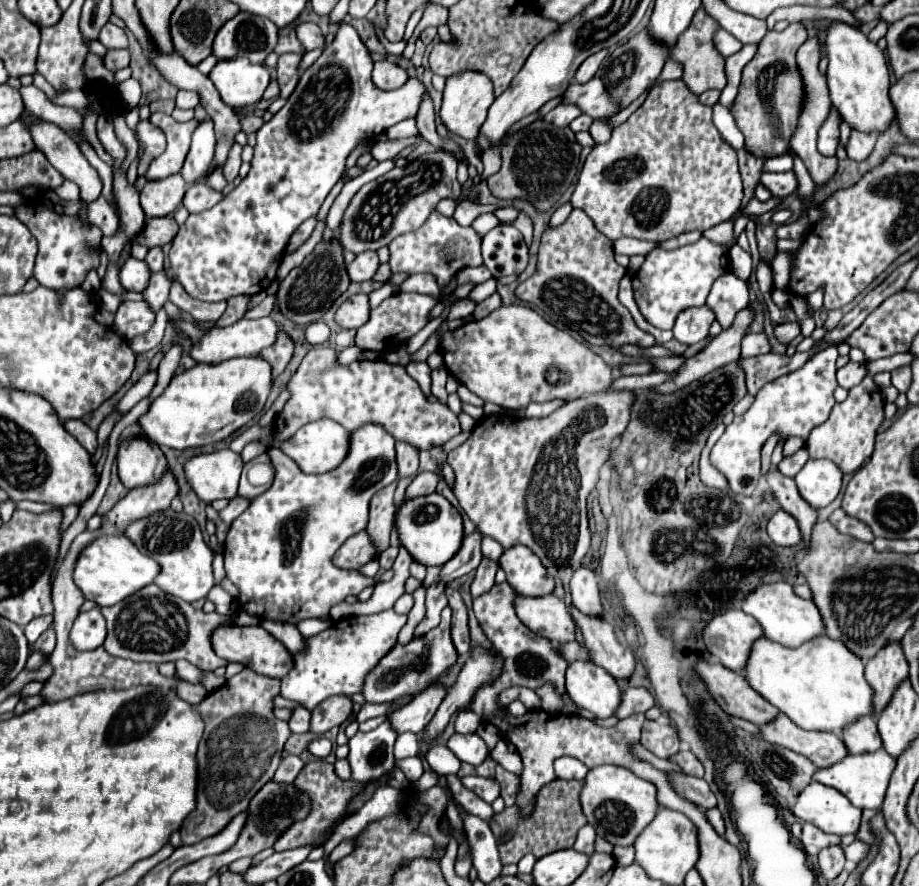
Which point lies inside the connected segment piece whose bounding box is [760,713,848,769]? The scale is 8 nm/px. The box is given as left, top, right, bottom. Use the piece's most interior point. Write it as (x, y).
(824, 749)

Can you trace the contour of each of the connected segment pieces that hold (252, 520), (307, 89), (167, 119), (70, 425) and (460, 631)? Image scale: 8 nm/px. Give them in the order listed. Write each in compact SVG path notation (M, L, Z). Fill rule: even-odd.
M370 425L362 427L362 431L354 431L350 443L350 455L338 465L338 469L322 475L308 475L280 449L268 449L270 461L276 469L274 483L268 491L252 499L250 507L238 519L234 519L224 541L226 577L240 591L240 611L256 617L258 621L268 619L298 625L302 619L328 615L336 603L342 603L348 595L358 595L364 587L376 583L360 571L336 567L332 559L348 537L366 529L372 495L398 477L394 439L386 435L382 427Z
M342 21L334 41L328 43L316 63L312 63L300 75L300 81L294 93L288 97L286 105L258 129L250 173L218 205L208 211L190 215L180 227L168 255L168 277L176 277L188 295L200 301L226 301L232 295L254 295L266 291L276 279L278 265L292 233L302 225L302 221L318 213L326 195L340 179L346 157L360 145L360 141L376 141L382 133L386 133L388 127L414 117L424 91L426 87L418 77L410 77L402 89L378 89L372 83L372 59L368 49L360 41L356 29Z
M152 113L150 119L154 121L154 125L162 127L162 131L166 133L168 147L160 157L156 157L150 163L146 179L164 179L164 177L168 177L172 173L180 173L182 163L184 163L184 159L188 155L188 149L190 149L192 133L200 125L200 121L190 119L186 123L178 123L166 113Z
M66 419L66 421L62 421L62 425L70 435L74 435L80 441L80 445L84 449L88 449L90 453L96 453L96 447L98 447L96 433L82 419Z
M446 587L448 605L452 607L452 639L458 647L458 653L470 653L470 633L468 633L468 611L456 589Z

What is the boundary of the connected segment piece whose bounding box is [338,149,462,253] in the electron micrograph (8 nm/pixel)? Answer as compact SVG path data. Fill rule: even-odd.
M438 149L430 155L422 155L414 161L410 161L406 167L394 167L392 171L388 171L386 175L362 185L358 189L358 193L350 199L346 211L344 211L344 217L342 217L342 223L340 223L340 245L344 251L352 251L352 253L362 253L362 251L376 251L384 245L388 245L394 237L402 235L402 233L408 233L408 231L414 231L418 229L426 219L428 215L436 209L438 201L444 199L444 197L452 197L452 199L458 199L460 197L460 189L462 185L456 181L456 167L458 167L458 157L452 155L452 151L444 151L444 149Z

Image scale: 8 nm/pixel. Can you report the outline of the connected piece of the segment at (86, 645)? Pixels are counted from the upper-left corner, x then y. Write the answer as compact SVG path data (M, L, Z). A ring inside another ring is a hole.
M100 609L80 613L72 625L70 641L76 651L92 651L100 647L106 639L106 621L102 619Z

